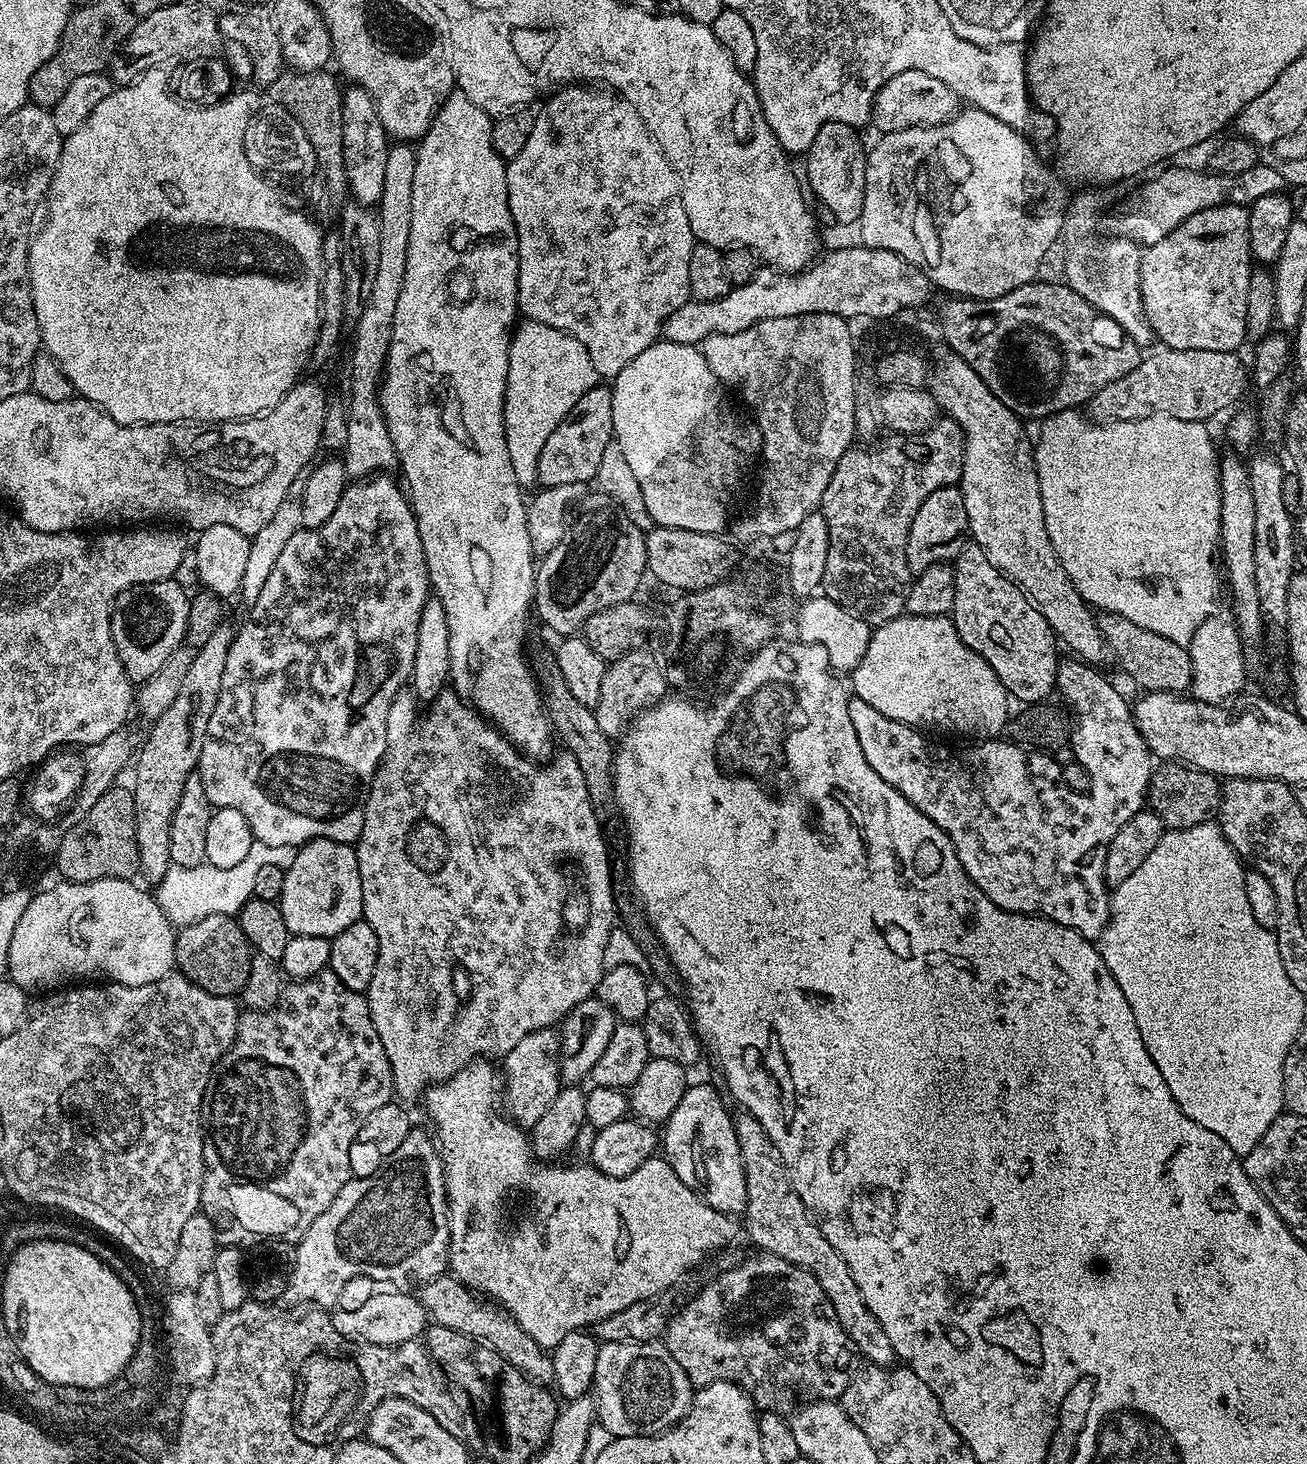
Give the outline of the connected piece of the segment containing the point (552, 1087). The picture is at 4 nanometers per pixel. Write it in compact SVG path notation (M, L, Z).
M550 1027L526 1034L526 1038L502 1058L502 1096L504 1092L506 1112L521 1128L532 1129L559 1094L562 1087L560 1057L560 1038L557 1029Z

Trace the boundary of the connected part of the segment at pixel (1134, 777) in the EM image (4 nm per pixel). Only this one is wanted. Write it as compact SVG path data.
M1079 658L1068 659L1072 660L1061 659L1057 663L1056 692L1059 695L1064 695L1064 700L1068 703L1066 708L1070 713L1070 749L1072 748L1077 762L1084 767L1084 772L1088 775L1089 788L1085 796L1072 790L1060 779L1060 768L1055 761L1056 758L1042 750L1029 748L1010 740L1004 742L1002 738L965 744L966 746L962 748L947 748L944 744L935 744L934 741L927 740L924 737L927 735L919 728L914 728L910 724L903 724L894 718L886 718L886 714L878 714L878 710L874 710L874 706L870 706L870 702L862 702L862 698L855 695L849 699L848 709L850 710L850 723L854 725L854 734L858 734L858 746L862 746L862 754L866 754L866 762L870 762L870 766L874 766L876 773L880 777L886 778L886 782L890 782L890 786L894 786L894 790L898 790L898 794L905 796L914 807L922 810L922 814L926 814L926 818L933 820L948 835L966 874L976 883L978 890L982 890L982 894L986 894L986 898L990 898L990 902L994 902L998 907L1006 909L1008 912L1044 916L1047 920L1058 922L1062 926L1082 934L1086 939L1096 942L1103 937L1112 913L1110 889L1107 882L1104 881L1108 843L1110 838L1114 838L1114 834L1118 834L1118 830L1122 830L1122 826L1126 826L1126 822L1130 822L1130 818L1134 818L1134 814L1138 814L1145 807L1148 784L1152 780L1154 771L1154 757L1136 726L1131 705L1127 704L1121 692L1093 665L1086 664Z

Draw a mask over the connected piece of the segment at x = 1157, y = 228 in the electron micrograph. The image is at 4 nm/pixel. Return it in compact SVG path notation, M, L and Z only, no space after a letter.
M1259 162L1250 170L1224 175L1213 170L1195 172L1192 168L1168 168L1157 171L1153 180L1148 180L1128 200L1128 205L1116 220L1115 231L1128 240L1135 240L1141 246L1162 242L1170 230L1182 226L1190 214L1198 210L1213 208L1219 204L1242 204L1250 206L1258 198L1266 198L1275 192L1283 193L1286 181L1278 170Z

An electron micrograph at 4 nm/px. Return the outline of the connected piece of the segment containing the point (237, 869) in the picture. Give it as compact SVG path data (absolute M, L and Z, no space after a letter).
M254 842L250 846L250 854L246 854L246 858L242 858L242 862L238 862L238 866L230 866L230 870L222 870L218 866L210 866L206 862L202 866L194 866L193 868L172 863L166 870L166 874L160 879L160 883L155 885L156 901L173 926L185 926L198 922L199 919L207 918L210 914L235 917L242 910L242 906L246 906L246 902L253 899L252 891L254 890L254 881L258 870L262 870L262 866L278 866L279 864L287 864L288 867L294 866L296 850L297 846L266 846Z

